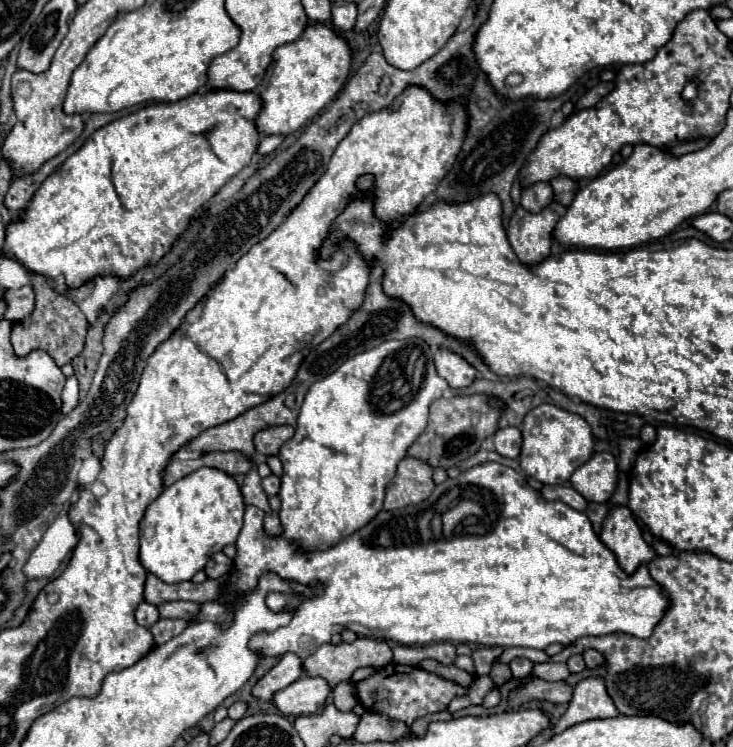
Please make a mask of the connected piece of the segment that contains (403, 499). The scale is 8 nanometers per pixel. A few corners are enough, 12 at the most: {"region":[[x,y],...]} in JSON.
{"region":[[405,456],[385,490],[385,510],[431,496],[433,468]]}

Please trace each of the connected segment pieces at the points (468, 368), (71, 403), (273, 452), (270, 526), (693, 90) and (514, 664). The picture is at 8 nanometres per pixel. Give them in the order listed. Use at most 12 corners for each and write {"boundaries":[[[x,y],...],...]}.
{"boundaries":[[[447,348],[435,350],[437,372],[451,388],[469,386],[477,370]],[[75,374],[67,378],[63,390],[63,416],[79,402]],[[273,426],[257,432],[255,448],[277,456],[295,434],[293,426]],[[277,516],[265,518],[265,530],[269,536],[281,536],[283,524]],[[699,80],[685,84],[681,98],[693,102],[699,94]],[[515,658],[509,663],[514,677],[527,677],[534,662]]]}

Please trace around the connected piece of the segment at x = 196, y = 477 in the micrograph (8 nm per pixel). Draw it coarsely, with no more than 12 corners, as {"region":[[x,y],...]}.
{"region":[[221,470],[163,488],[139,526],[141,566],[191,580],[237,540],[245,502]]}

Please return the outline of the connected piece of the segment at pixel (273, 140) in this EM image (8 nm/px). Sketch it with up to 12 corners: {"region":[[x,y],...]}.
{"region":[[283,136],[261,138],[257,152],[267,156],[283,142]]}

